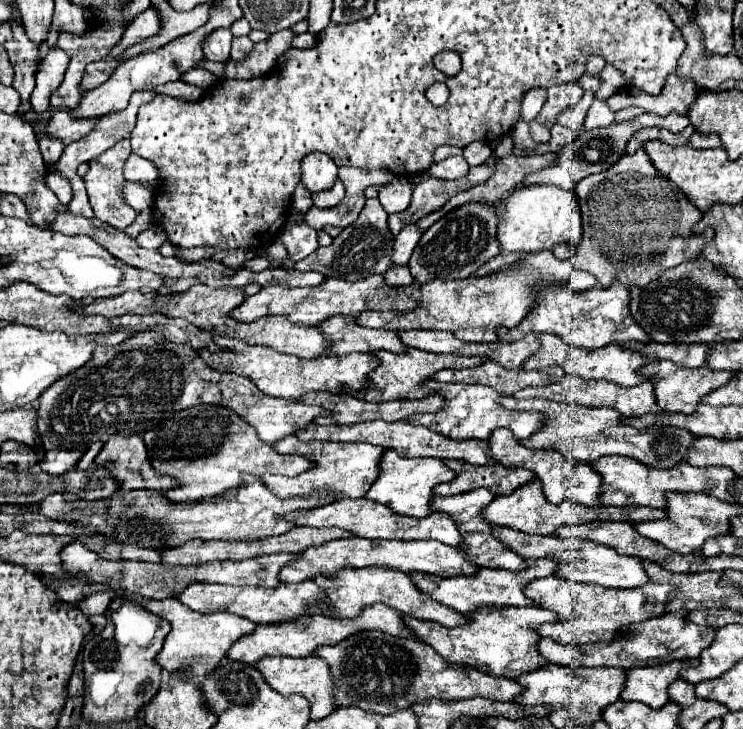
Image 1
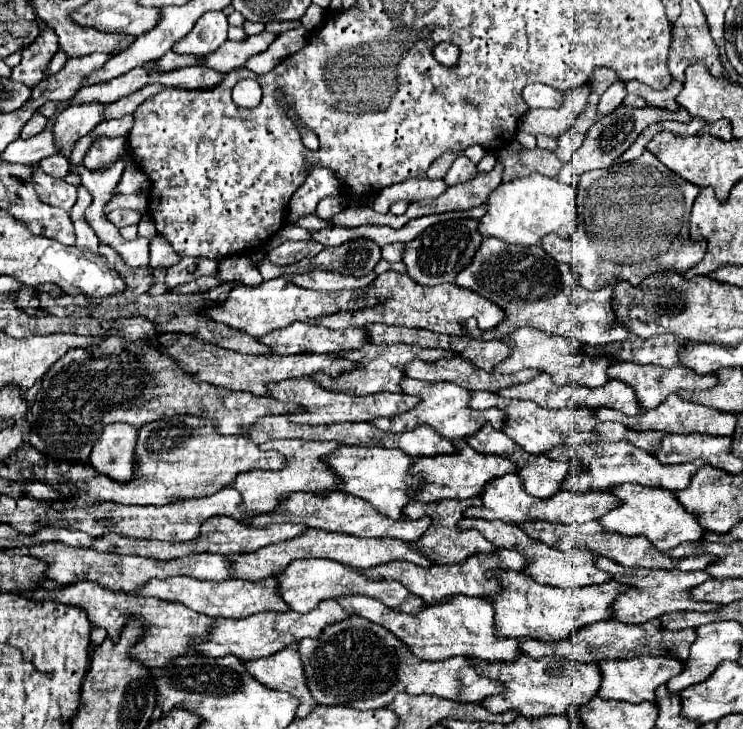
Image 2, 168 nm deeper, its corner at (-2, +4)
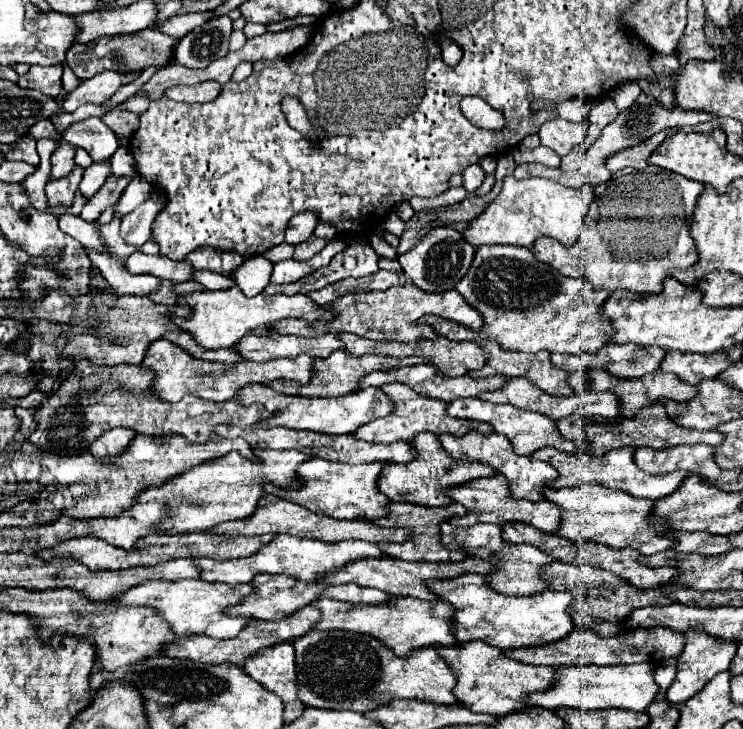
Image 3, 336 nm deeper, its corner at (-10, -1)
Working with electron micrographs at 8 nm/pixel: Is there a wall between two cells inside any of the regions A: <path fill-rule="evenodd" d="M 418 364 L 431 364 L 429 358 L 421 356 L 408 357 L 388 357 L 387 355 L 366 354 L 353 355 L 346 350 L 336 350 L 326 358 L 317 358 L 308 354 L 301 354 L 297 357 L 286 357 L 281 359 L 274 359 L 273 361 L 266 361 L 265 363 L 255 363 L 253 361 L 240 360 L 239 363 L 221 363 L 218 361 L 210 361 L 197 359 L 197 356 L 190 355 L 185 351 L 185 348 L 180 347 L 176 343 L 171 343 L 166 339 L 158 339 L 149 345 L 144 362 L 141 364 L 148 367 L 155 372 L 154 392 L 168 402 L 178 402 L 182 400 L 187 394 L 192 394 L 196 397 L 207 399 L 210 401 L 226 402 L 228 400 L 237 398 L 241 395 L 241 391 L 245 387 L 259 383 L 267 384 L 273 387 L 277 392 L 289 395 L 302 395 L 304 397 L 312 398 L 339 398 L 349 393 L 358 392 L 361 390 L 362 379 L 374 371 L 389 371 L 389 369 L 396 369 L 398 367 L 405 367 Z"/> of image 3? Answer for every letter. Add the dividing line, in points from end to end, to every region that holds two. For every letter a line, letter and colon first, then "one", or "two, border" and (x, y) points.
A: two, border (316, 359), (312, 380), (306, 384), (299, 384), (296, 381), (282, 378), (266, 383)

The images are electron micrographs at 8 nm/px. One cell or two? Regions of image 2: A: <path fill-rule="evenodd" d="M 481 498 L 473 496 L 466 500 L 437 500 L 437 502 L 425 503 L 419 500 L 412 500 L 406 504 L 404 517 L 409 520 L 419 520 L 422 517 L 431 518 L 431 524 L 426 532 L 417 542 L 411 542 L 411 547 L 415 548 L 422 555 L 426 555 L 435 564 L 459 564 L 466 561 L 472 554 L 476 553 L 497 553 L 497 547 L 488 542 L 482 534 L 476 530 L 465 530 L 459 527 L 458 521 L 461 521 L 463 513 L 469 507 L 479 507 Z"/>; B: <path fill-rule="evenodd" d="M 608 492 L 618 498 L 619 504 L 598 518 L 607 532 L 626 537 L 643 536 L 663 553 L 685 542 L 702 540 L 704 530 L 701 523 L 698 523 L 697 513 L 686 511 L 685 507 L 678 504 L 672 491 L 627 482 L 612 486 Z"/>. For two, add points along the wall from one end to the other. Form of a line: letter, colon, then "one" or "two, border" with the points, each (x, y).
A: one
B: one

